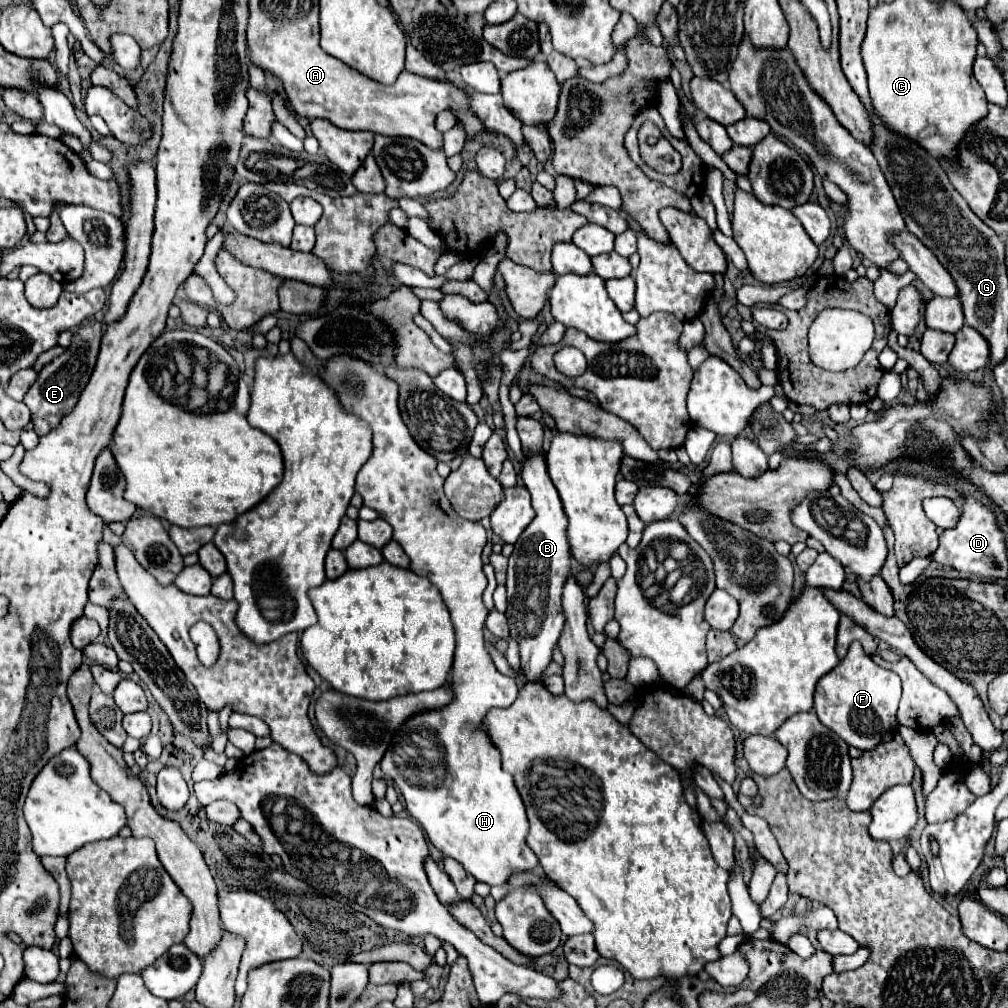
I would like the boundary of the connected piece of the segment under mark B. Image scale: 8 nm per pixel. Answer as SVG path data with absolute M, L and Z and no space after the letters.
M525 454L525 468L521 476L525 488L531 492L537 516L523 530L521 538L515 542L513 554L509 556L505 616L509 620L509 638L519 642L521 670L527 682L539 682L551 664L553 650L559 646L559 638L567 622L561 594L567 578L571 576L571 548L567 538L569 522L561 498L547 474L543 454Z

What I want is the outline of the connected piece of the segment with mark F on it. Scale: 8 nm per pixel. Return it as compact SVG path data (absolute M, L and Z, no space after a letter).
M861 642L849 646L847 656L817 682L815 714L819 720L837 732L849 746L871 750L879 744L881 734L897 728L897 704L901 698L901 678L887 668L877 666L871 656L863 652Z

